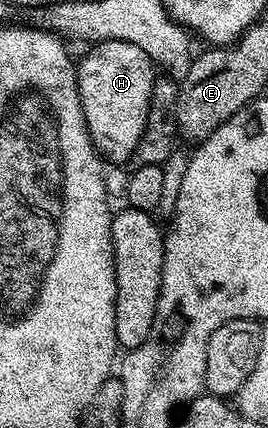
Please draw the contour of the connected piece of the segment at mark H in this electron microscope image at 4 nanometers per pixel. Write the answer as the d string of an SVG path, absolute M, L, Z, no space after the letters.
M101 40L92 48L95 49L77 64L79 97L87 133L95 143L95 151L104 161L126 165L137 150L137 142L145 130L157 69L149 54L133 46L133 42Z

